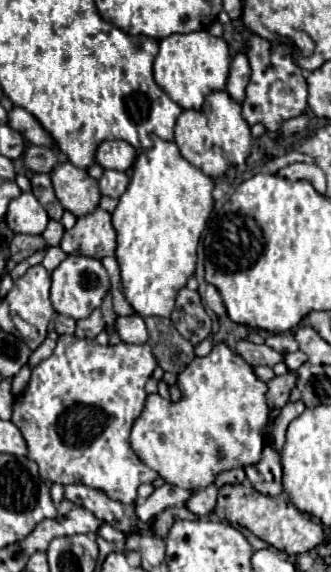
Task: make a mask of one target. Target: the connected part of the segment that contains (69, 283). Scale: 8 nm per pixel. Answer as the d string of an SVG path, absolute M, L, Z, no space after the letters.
M68 256L54 272L52 272L52 290L50 290L50 300L52 306L58 314L70 316L70 318L88 318L92 310L100 308L104 294L110 288L108 274L100 260L88 258L88 256Z

